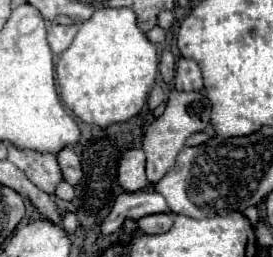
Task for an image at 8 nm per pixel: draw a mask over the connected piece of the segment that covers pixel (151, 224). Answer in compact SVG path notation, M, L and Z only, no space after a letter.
M159 213L159 215L147 215L147 217L143 217L141 223L139 223L139 229L143 233L153 235L153 233L165 233L165 231L169 231L171 225L173 225L173 215Z

